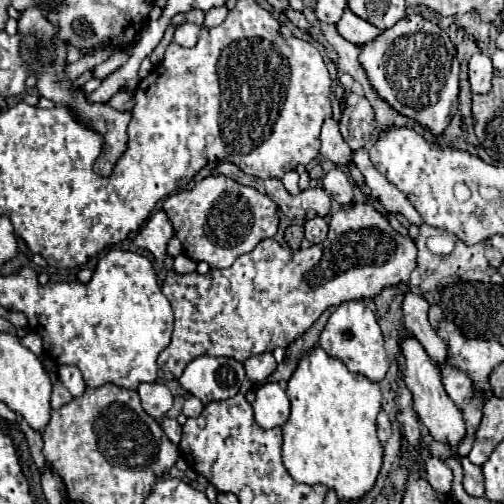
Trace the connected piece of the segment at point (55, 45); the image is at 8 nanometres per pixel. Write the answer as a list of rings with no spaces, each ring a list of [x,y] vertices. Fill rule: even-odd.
[[[33,6],[25,10],[19,18],[19,34],[21,34],[21,56],[29,64],[29,74],[37,74],[37,92],[39,96],[55,102],[57,106],[65,106],[71,110],[73,118],[83,124],[85,128],[95,130],[99,136],[103,136],[105,146],[99,154],[99,158],[93,164],[93,170],[97,174],[109,174],[119,156],[123,154],[123,148],[127,144],[127,126],[131,122],[131,112],[119,112],[111,108],[109,104],[91,104],[89,96],[83,92],[83,88],[73,88],[73,82],[65,76],[65,66],[67,66],[67,44],[57,36],[59,28],[53,26],[45,14]]]

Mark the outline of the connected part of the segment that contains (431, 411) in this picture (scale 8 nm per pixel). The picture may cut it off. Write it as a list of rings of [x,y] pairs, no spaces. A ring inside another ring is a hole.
[[[413,336],[403,340],[401,352],[405,354],[405,360],[407,360],[407,364],[405,364],[405,382],[407,382],[407,388],[413,392],[413,406],[415,406],[415,412],[417,412],[421,424],[425,424],[429,428],[431,436],[437,442],[447,444],[451,448],[457,448],[459,442],[467,434],[465,420],[463,420],[461,410],[457,408],[457,404],[447,396],[447,392],[441,384],[441,376],[439,376],[437,366],[429,360],[425,348]]]

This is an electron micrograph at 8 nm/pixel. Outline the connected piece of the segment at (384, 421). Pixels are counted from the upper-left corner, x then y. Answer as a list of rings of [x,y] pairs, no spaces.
[[[383,410],[377,416],[377,430],[379,430],[379,440],[387,442],[387,438],[391,436],[391,422]]]

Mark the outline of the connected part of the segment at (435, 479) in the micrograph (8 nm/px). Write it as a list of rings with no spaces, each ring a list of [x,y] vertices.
[[[429,458],[425,464],[425,480],[437,490],[447,494],[451,490],[451,470],[439,458]]]

